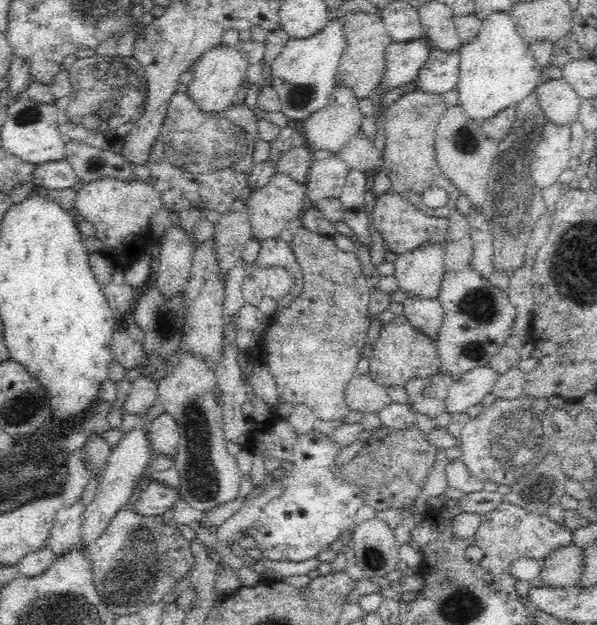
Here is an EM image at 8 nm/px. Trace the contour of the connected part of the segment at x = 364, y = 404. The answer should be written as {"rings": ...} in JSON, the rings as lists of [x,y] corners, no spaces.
{"rings":[[[357,373],[351,377],[344,396],[350,409],[365,415],[380,412],[390,402],[386,386],[377,383],[370,373]]]}

